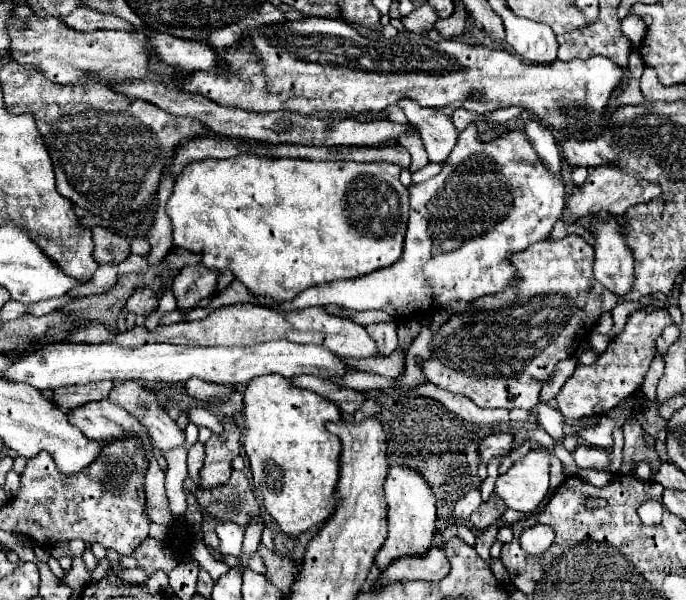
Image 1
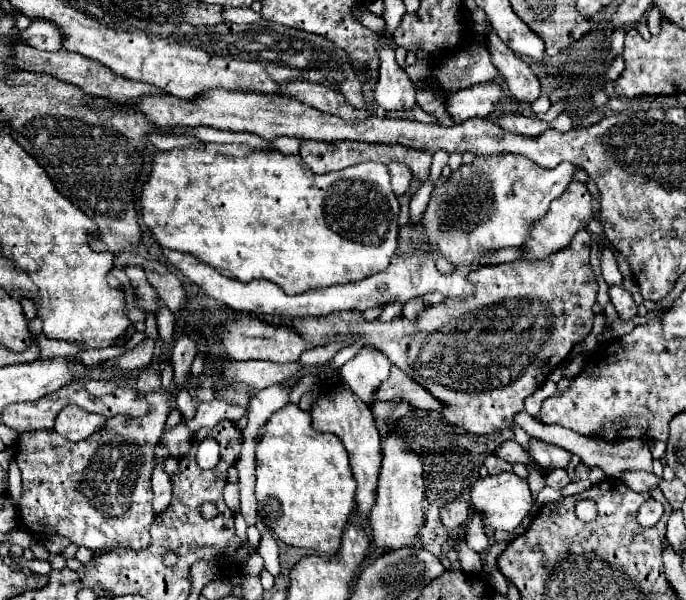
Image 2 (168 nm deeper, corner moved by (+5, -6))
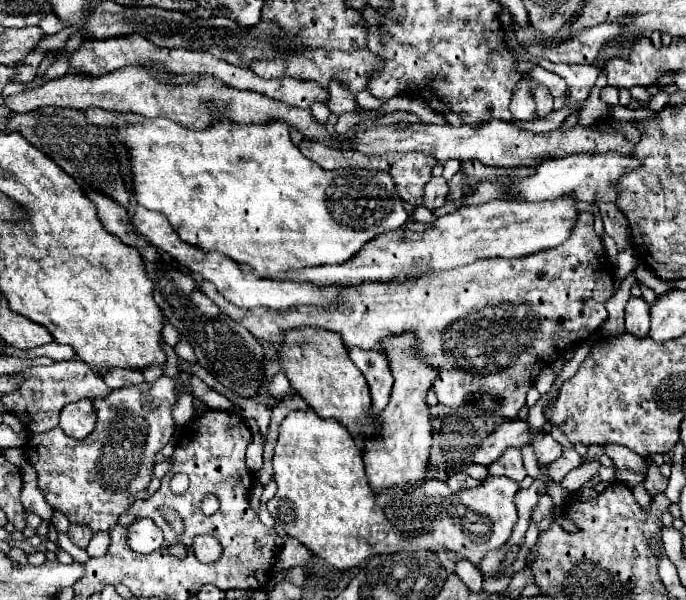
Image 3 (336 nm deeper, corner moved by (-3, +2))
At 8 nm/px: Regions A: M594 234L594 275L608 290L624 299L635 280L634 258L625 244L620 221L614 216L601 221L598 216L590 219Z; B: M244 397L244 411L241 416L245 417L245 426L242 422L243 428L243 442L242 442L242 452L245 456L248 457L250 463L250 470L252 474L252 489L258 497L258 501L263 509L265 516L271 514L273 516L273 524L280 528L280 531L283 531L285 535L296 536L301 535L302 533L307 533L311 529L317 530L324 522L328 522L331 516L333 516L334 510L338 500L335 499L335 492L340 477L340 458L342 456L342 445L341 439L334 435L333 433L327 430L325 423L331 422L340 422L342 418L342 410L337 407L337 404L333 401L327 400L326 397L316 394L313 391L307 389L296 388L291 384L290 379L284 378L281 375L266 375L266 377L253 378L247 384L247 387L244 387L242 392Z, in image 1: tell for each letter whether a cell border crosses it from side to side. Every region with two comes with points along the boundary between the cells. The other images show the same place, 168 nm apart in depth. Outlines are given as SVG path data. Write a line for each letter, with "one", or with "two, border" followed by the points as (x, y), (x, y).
A: one
B: one

